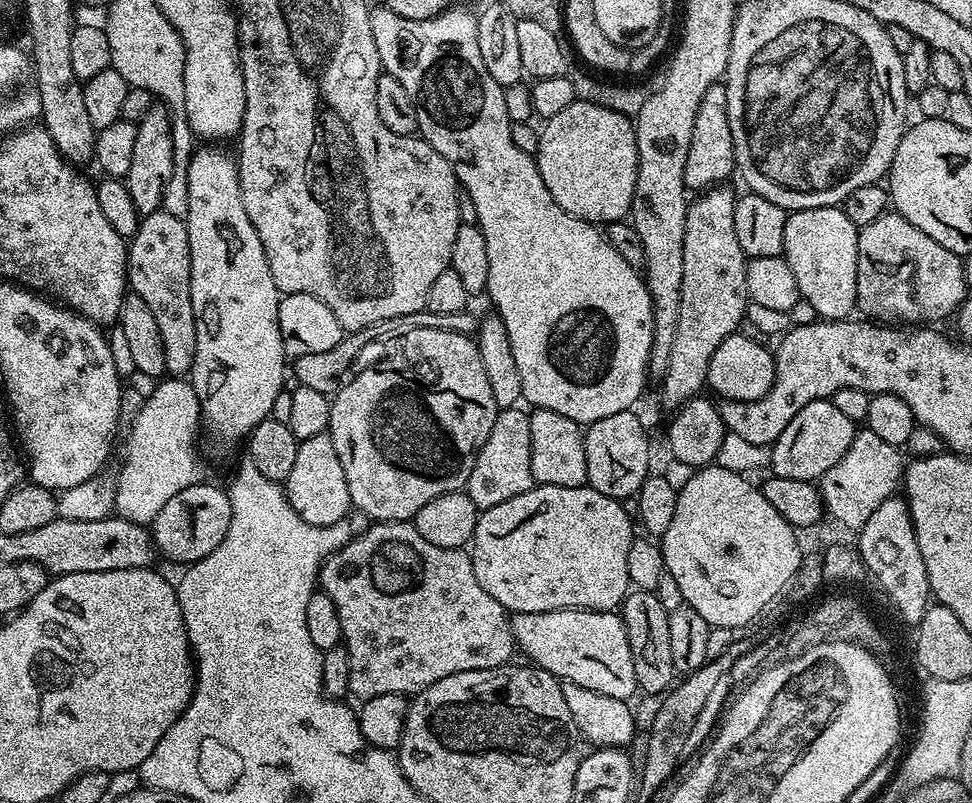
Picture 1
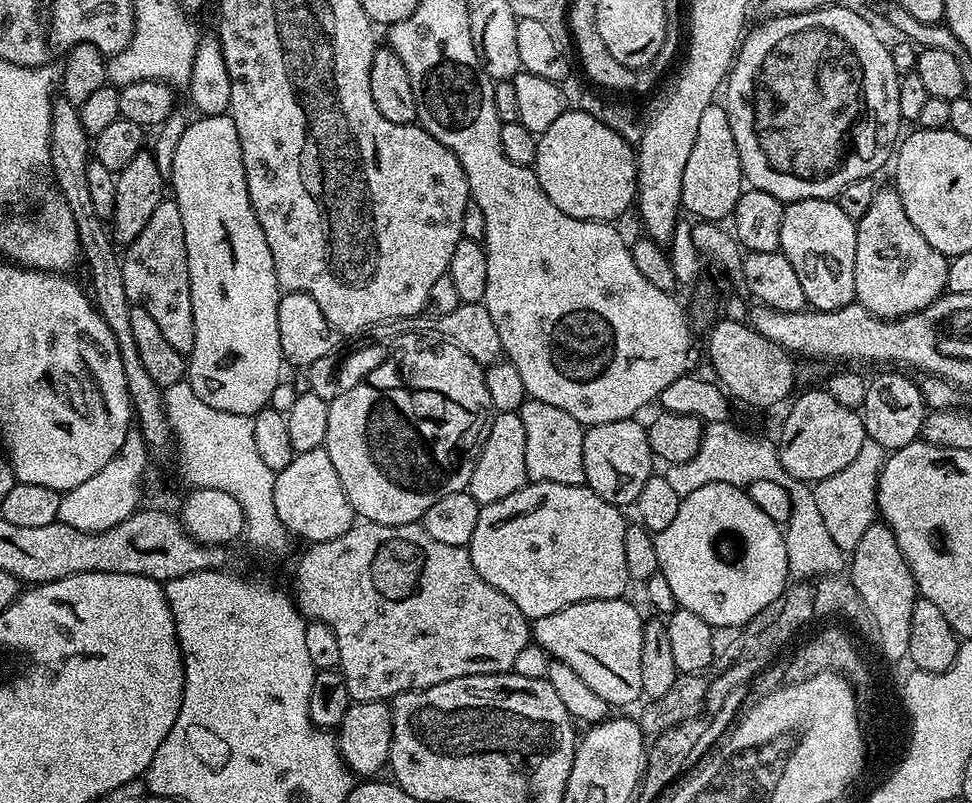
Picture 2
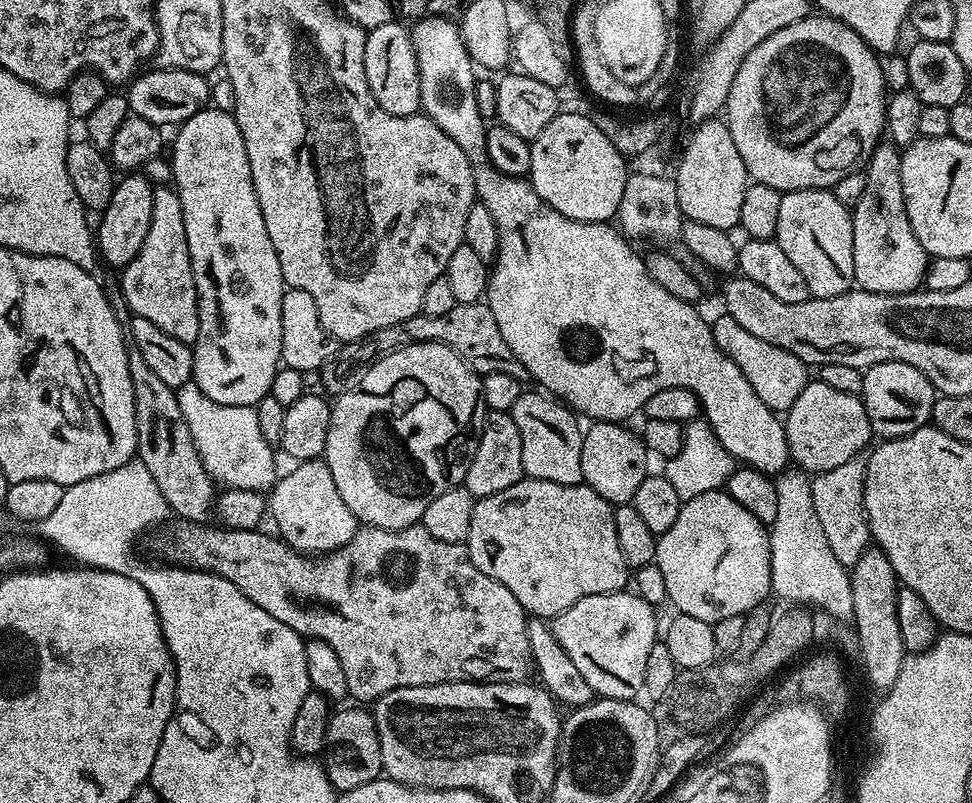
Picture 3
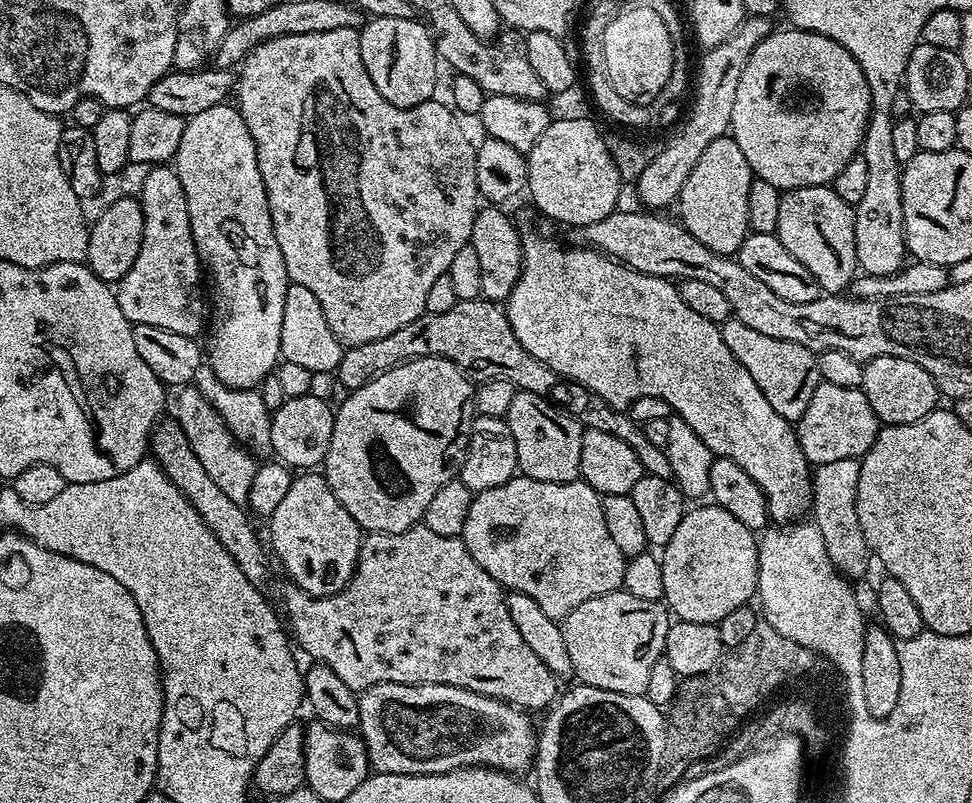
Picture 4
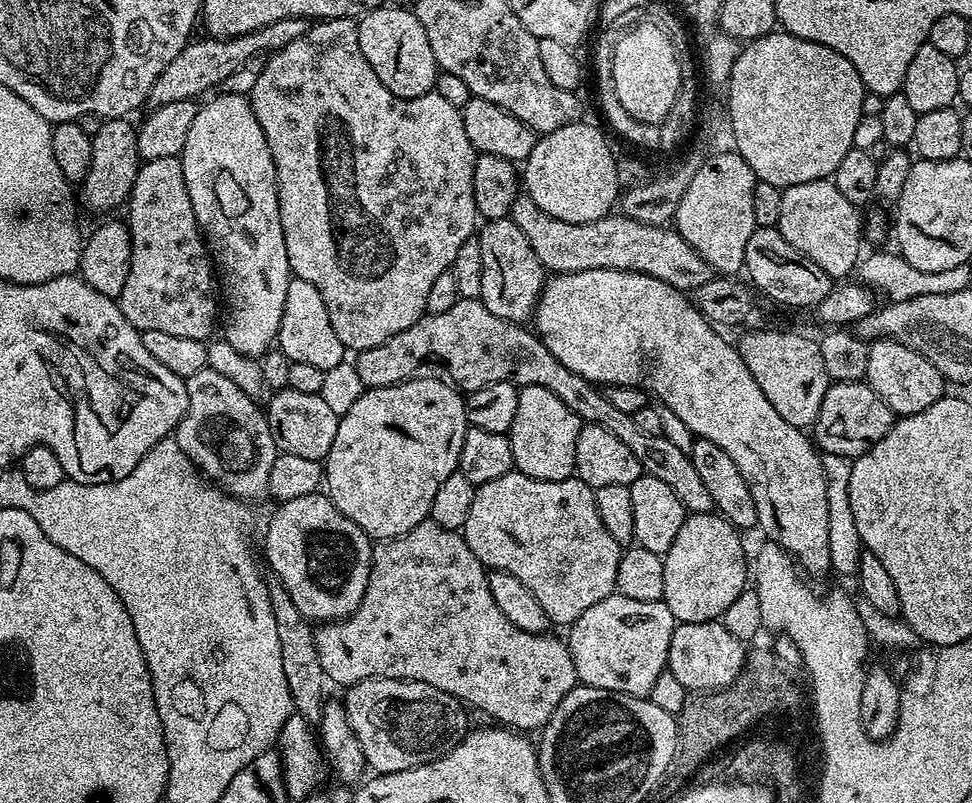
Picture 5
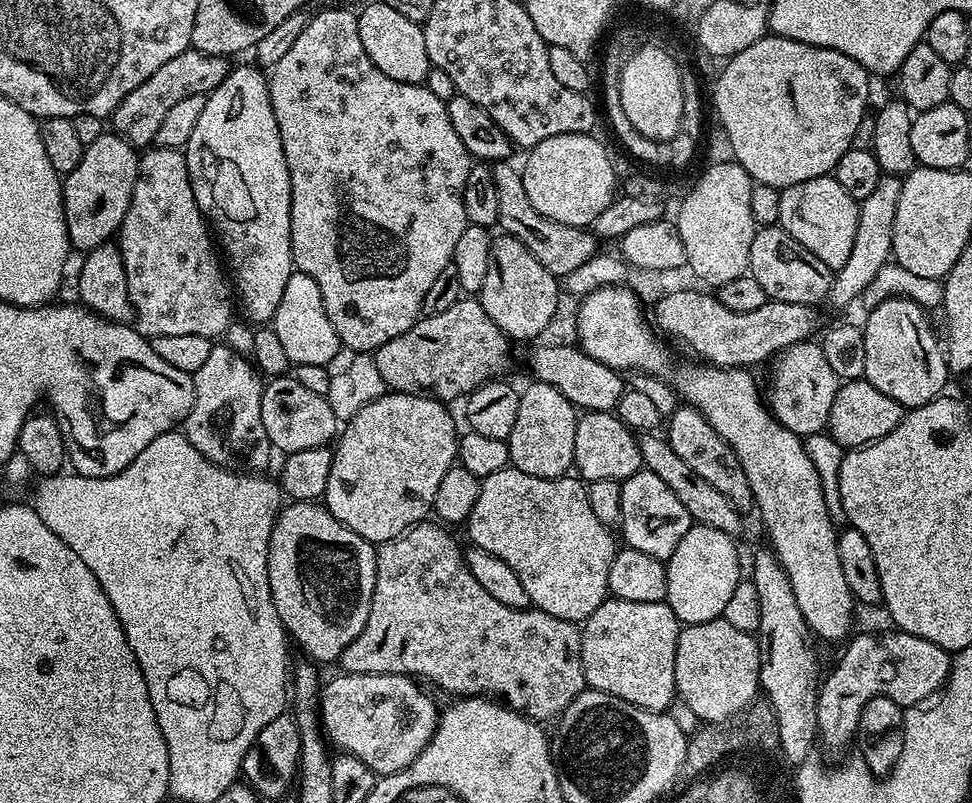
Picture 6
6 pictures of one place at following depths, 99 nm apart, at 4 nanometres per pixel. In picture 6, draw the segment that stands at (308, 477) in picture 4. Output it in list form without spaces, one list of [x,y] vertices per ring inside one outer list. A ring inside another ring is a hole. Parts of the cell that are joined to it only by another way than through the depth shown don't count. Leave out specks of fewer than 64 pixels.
[[[306,500],[288,502],[281,507],[270,534],[268,581],[274,610],[278,610],[278,618],[291,643],[304,648],[309,661],[325,666],[331,660],[332,663],[339,661],[344,648],[362,634],[366,618],[370,618],[376,581],[376,548],[366,538],[354,534],[350,526],[338,522],[323,503]]]

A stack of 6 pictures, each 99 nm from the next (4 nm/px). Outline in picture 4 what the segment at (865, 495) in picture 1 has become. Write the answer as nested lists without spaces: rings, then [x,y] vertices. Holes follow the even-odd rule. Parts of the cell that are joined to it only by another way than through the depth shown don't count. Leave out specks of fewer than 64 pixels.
[[[842,458],[838,462],[826,462],[815,465],[811,469],[812,507],[811,523],[818,526],[822,533],[822,542],[826,542],[826,554],[830,554],[830,562],[840,571],[840,575],[852,582],[865,579],[868,563],[874,557],[866,542],[866,534],[862,534],[862,526],[858,523],[858,474],[860,460]]]

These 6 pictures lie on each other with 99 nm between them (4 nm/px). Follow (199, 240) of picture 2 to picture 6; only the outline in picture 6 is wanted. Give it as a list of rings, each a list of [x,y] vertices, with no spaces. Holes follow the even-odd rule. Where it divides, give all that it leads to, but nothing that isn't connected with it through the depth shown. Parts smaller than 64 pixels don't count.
[[[244,64],[241,68],[233,67],[228,77],[213,92],[207,93],[206,107],[202,109],[198,126],[194,126],[194,134],[190,134],[190,142],[187,148],[183,149],[183,153],[188,163],[194,198],[198,202],[200,213],[218,237],[219,247],[230,269],[230,280],[234,285],[239,307],[240,304],[244,307],[245,314],[249,316],[247,319],[253,325],[264,326],[278,310],[278,302],[282,302],[286,282],[290,282],[290,274],[294,271],[290,242],[292,195],[290,170],[286,166],[286,154],[282,150],[278,122],[270,106],[268,82],[259,67],[249,64]]]

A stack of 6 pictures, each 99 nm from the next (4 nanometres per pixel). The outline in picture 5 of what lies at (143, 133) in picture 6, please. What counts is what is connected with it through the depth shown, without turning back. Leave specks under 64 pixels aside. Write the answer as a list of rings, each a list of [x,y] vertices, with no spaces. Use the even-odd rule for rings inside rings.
[[[288,17],[241,36],[193,39],[176,55],[174,62],[170,62],[170,66],[166,66],[166,70],[162,70],[162,74],[158,74],[158,78],[154,78],[154,86],[150,86],[147,103],[152,108],[157,108],[166,106],[166,102],[196,100],[203,92],[211,93],[213,90],[219,89],[226,82],[226,78],[230,78],[242,66],[242,62],[290,46],[290,42],[294,42],[294,38],[302,38],[302,34],[306,34],[309,27],[307,19]]]

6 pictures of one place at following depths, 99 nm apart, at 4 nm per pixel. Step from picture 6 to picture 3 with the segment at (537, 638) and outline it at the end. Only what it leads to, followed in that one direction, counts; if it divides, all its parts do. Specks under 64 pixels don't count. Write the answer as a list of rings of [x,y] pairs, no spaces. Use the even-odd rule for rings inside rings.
[[[179,518],[173,519],[171,522],[173,524],[169,523],[163,529],[165,532],[161,536],[156,536],[152,540],[153,550],[160,555],[157,557],[176,566],[194,568],[197,572],[211,572],[226,578],[232,584],[236,584],[238,590],[242,590],[242,594],[246,594],[246,598],[250,598],[250,602],[262,606],[262,610],[266,610],[266,614],[278,618],[278,622],[282,622],[282,626],[290,626],[290,630],[294,630],[299,636],[326,642],[326,646],[330,646],[330,650],[334,650],[334,654],[338,654],[338,662],[342,662],[342,670],[346,674],[348,696],[351,699],[356,699],[353,701],[375,702],[379,696],[385,696],[390,690],[426,686],[427,684],[448,684],[452,680],[475,680],[478,684],[518,684],[529,679],[530,669],[533,667],[530,638],[526,638],[529,617],[526,615],[524,607],[518,602],[518,598],[514,598],[514,594],[510,594],[510,590],[506,590],[506,586],[502,586],[502,582],[490,578],[490,574],[482,574],[482,570],[478,570],[478,566],[474,566],[464,544],[438,542],[438,538],[434,538],[430,534],[430,530],[426,530],[423,526],[399,528],[398,530],[364,526],[357,530],[354,538],[350,538],[350,542],[346,542],[346,546],[313,558],[303,552],[296,552],[285,540],[281,540],[279,535],[273,534],[271,531],[268,533],[264,532],[265,530],[234,530],[223,526],[211,528],[213,525],[208,522],[195,524],[192,520]]]

